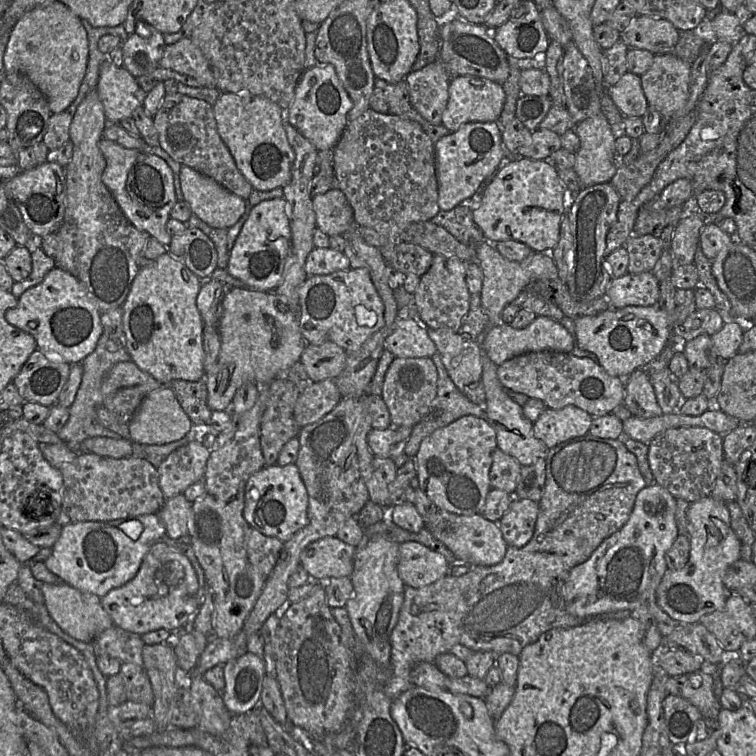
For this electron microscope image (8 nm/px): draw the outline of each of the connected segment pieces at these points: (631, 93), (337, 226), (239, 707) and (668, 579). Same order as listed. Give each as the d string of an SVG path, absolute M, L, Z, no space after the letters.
M625 73L607 92L624 117L642 117L646 113L648 101L639 75Z
M339 188L316 195L312 201L316 227L329 237L343 235L355 223L350 203Z
M246 651L224 665L222 700L233 715L244 714L260 704L263 681L268 673L265 659Z
M711 495L689 504L689 560L679 570L667 569L656 590L657 604L673 620L691 624L725 606L730 593L724 584L727 569L740 559L740 541L730 524L727 503Z

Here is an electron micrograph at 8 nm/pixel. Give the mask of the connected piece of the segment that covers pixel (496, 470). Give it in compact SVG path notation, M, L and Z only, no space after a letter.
M496 448L490 469L490 485L492 489L503 490L515 498L515 490L519 482L522 466L512 456Z

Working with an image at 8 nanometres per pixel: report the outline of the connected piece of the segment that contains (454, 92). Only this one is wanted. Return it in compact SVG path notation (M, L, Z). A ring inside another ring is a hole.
M457 75L451 78L448 92L442 125L449 132L469 122L498 122L505 101L501 84L478 76Z

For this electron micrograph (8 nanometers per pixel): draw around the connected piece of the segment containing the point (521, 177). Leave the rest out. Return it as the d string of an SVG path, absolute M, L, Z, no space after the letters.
M510 158L510 162L506 162L497 170L482 194L477 191L469 200L463 201L460 205L468 205L471 208L473 220L482 230L488 242L498 243L513 240L524 243L535 252L550 252L559 241L565 200L566 187L552 162L529 158Z

